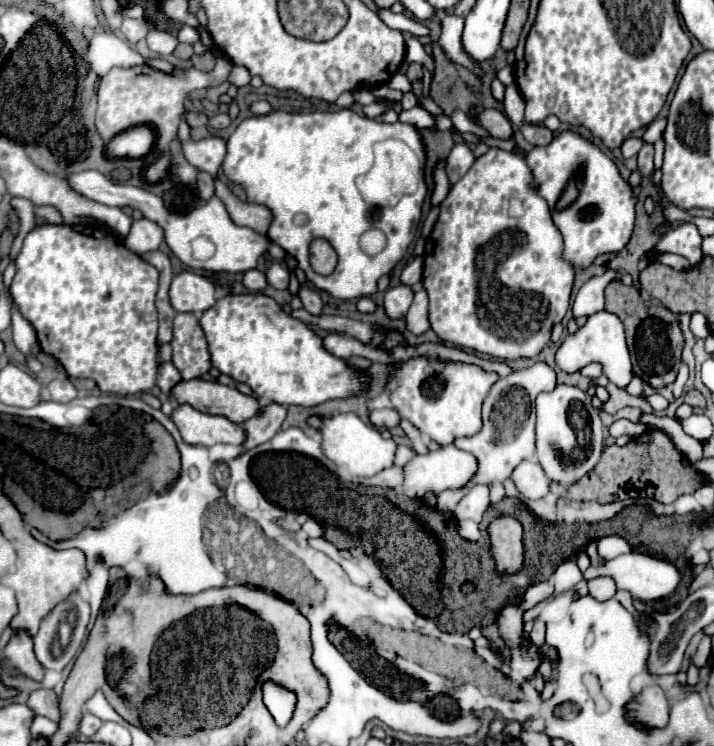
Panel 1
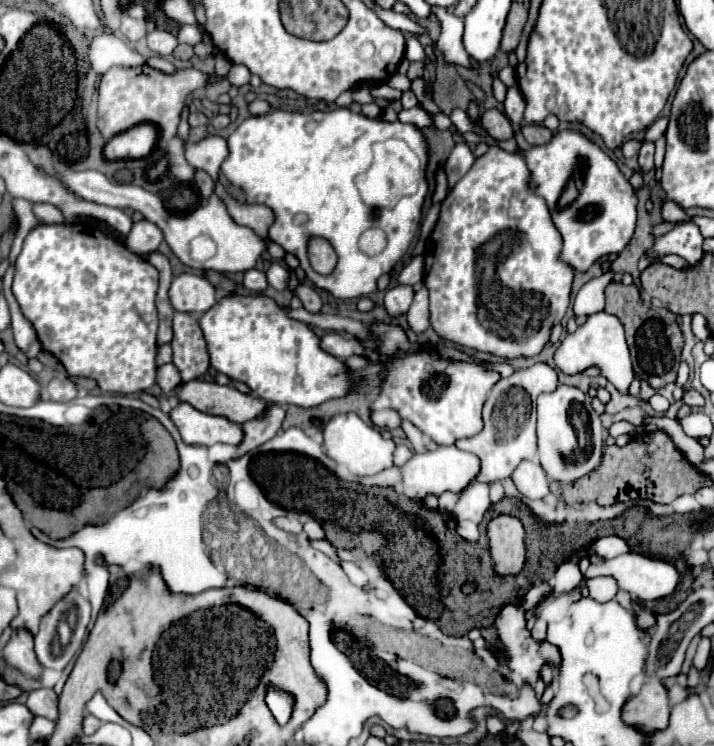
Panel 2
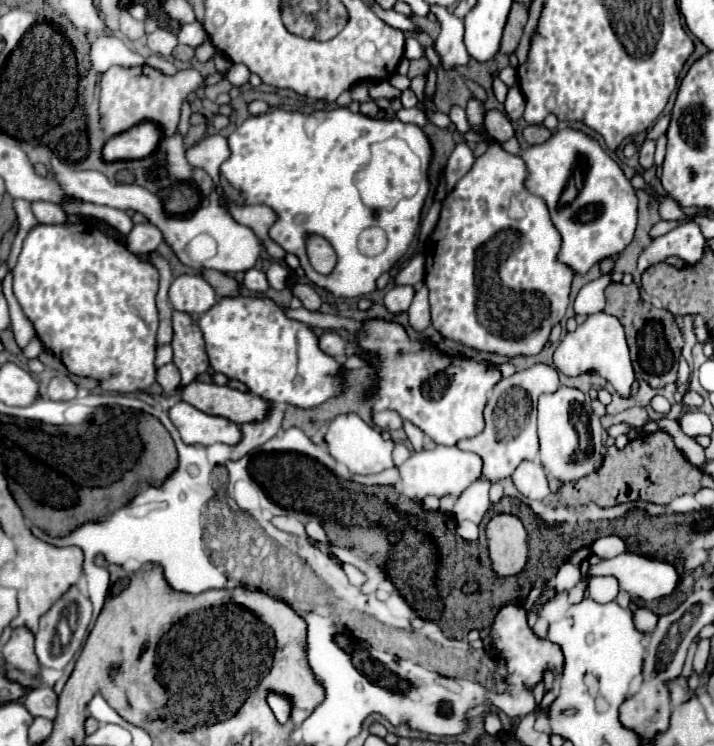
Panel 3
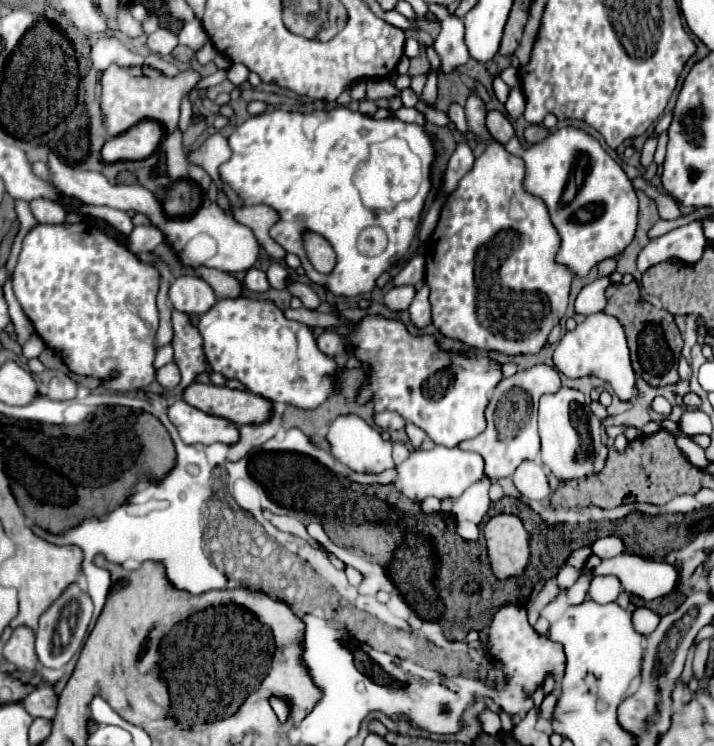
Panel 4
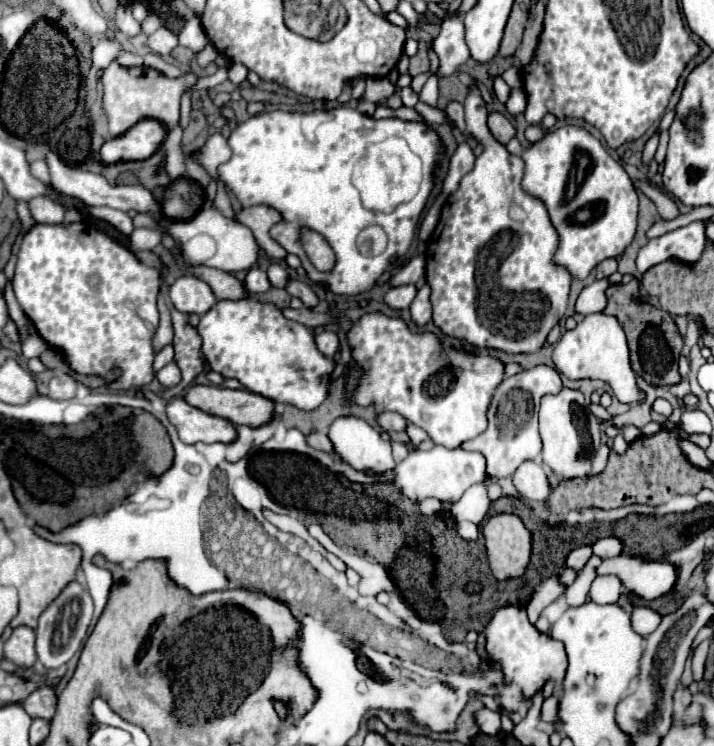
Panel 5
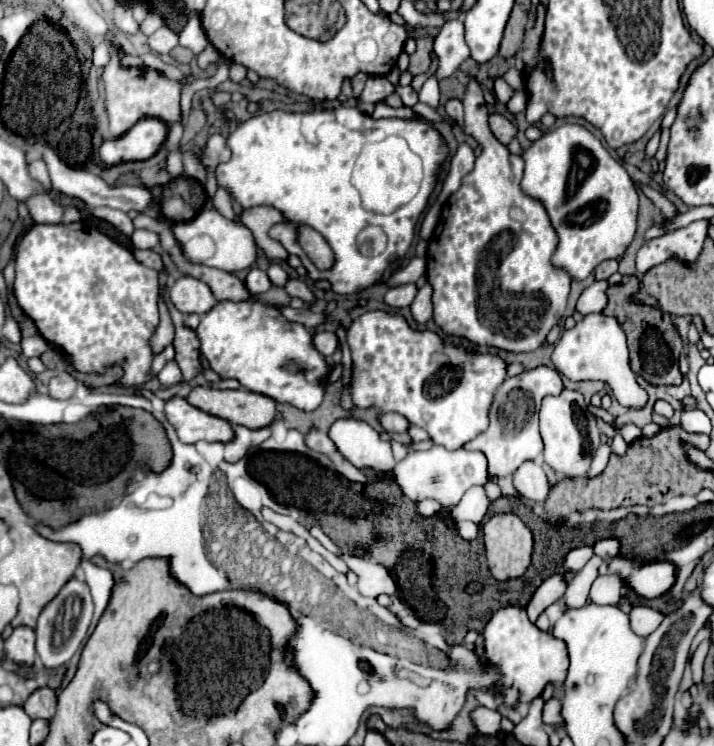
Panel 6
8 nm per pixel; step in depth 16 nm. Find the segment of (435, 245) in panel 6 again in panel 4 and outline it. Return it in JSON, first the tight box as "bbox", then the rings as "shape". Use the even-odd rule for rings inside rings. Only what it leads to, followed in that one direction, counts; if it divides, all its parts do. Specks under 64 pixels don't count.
{"bbox":[426,96,572,356],"shape":[[[470,96],[466,102],[466,120],[468,120],[468,128],[470,132],[474,132],[476,136],[480,136],[486,142],[486,152],[476,158],[472,170],[458,182],[456,190],[446,198],[442,212],[440,212],[440,220],[432,232],[432,236],[426,242],[426,284],[430,288],[430,304],[432,304],[432,324],[446,336],[452,340],[458,340],[470,348],[478,348],[478,350],[486,350],[486,352],[500,352],[500,354],[508,354],[508,356],[518,356],[518,354],[538,354],[544,344],[548,342],[548,334],[550,330],[562,320],[566,306],[568,306],[568,294],[570,294],[572,284],[572,272],[570,268],[566,268],[564,264],[556,262],[556,252],[560,250],[560,234],[556,232],[556,228],[552,226],[552,220],[548,216],[548,208],[544,204],[544,200],[540,200],[538,196],[532,196],[530,192],[524,190],[524,176],[526,176],[526,168],[524,168],[524,160],[520,156],[508,154],[486,130],[484,126],[484,116],[486,116],[486,108],[484,102],[478,96]]]}

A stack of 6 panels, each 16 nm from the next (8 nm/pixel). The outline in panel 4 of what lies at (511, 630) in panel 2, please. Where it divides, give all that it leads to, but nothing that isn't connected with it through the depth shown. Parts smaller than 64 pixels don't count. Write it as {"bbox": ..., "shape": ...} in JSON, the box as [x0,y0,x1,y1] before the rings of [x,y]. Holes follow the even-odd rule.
{"bbox":[488,604,564,692],"shape":[[[512,604],[500,608],[488,628],[488,636],[490,636],[488,652],[492,654],[492,658],[504,664],[508,676],[518,676],[526,692],[534,692],[536,686],[544,682],[546,674],[552,674],[554,678],[560,678],[564,674],[562,646],[534,632],[534,628],[528,624],[526,608]]]}

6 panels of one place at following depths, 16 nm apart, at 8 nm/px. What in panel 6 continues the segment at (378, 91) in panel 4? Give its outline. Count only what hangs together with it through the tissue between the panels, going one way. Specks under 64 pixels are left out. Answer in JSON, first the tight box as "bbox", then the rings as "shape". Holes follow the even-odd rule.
{"bbox":[358,76,396,102],"shape":[[[370,76],[366,80],[366,86],[364,86],[364,92],[362,96],[358,98],[358,102],[382,102],[386,100],[396,88],[388,82],[388,78],[384,76]]]}

